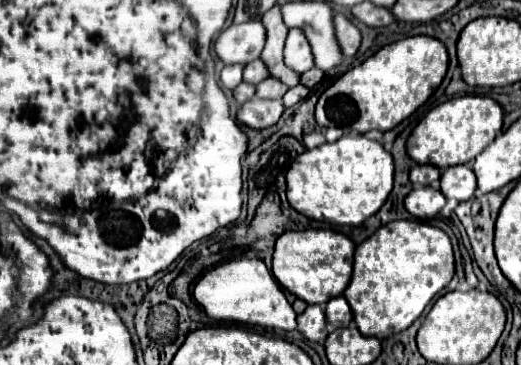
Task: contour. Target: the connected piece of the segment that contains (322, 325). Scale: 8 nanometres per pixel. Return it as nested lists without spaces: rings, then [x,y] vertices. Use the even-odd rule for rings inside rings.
[[[307,306],[307,310],[297,316],[297,324],[297,330],[311,342],[323,342],[329,334],[329,324],[321,306]]]

